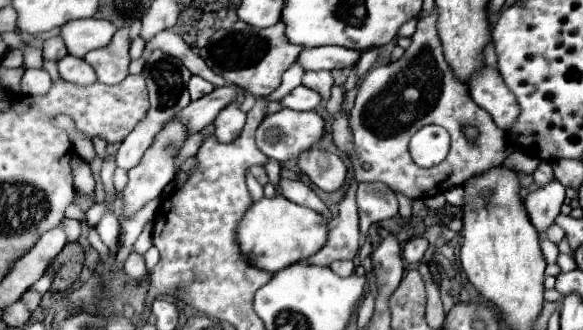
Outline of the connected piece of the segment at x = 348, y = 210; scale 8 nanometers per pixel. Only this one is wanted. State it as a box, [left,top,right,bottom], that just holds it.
[308,182,360,266]

